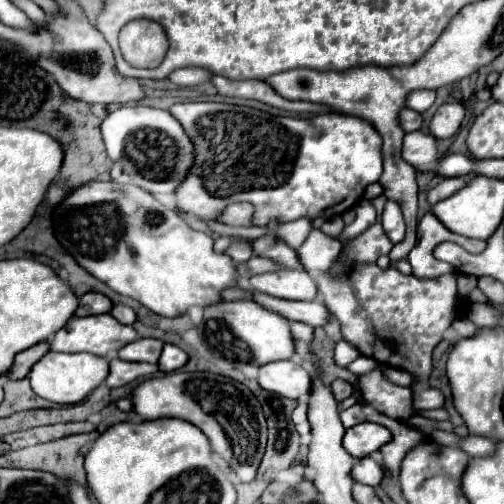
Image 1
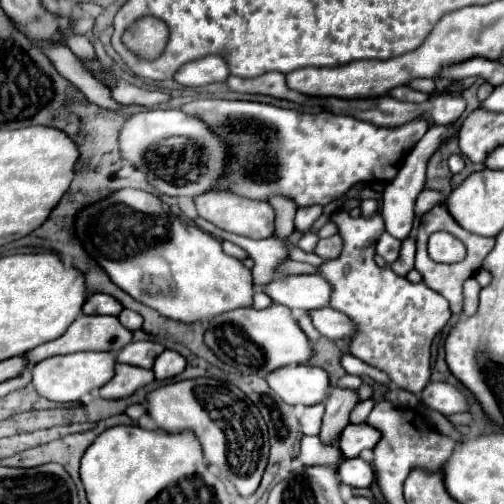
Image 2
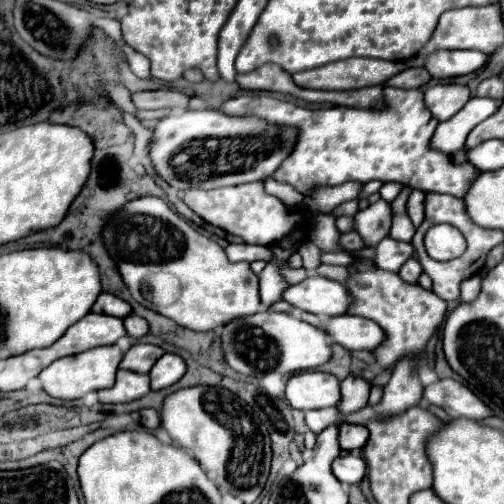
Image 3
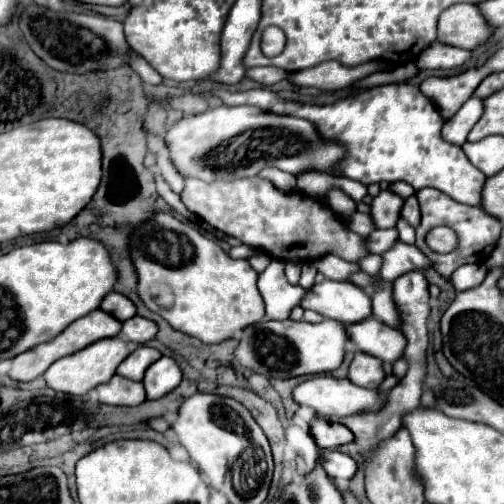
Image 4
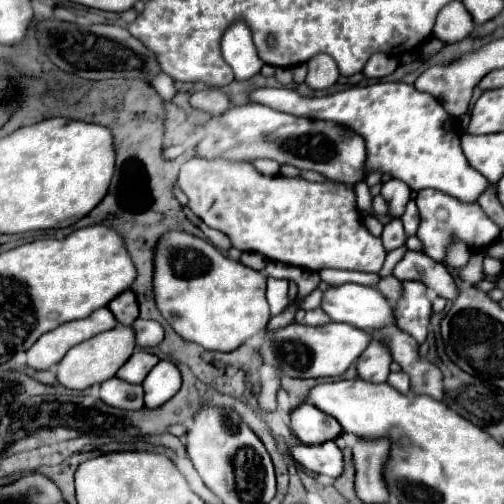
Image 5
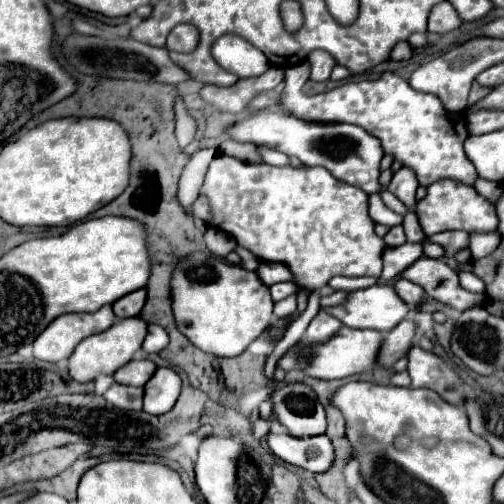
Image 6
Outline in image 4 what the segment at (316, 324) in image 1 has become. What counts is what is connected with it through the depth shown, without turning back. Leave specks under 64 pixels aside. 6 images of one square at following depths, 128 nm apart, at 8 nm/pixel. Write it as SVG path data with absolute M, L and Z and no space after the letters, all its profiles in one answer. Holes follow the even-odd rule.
M366 318L356 324L346 324L352 344L366 354L372 354L384 362L396 362L404 356L406 338L398 328L392 328L376 318Z

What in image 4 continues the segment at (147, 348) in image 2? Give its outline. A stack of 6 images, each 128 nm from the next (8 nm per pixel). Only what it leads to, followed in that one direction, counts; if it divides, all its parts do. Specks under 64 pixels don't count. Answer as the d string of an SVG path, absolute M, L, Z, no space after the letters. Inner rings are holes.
M138 346L120 366L118 366L118 372L120 376L128 378L128 380L142 380L144 378L144 372L148 370L150 364L154 364L162 354L156 350L156 348L150 348L150 346Z

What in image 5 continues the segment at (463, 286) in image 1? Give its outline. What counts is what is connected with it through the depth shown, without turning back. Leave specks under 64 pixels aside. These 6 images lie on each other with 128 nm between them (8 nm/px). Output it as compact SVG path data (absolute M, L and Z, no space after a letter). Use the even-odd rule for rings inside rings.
M472 252L470 260L468 260L468 266L460 268L460 276L464 282L470 282L470 284L476 284L478 280L484 278L484 272L482 272L482 260L484 260L486 252Z

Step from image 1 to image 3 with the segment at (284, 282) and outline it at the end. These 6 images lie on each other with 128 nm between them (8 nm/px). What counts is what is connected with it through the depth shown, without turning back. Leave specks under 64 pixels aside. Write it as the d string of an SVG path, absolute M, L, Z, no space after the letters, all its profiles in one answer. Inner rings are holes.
M312 276L296 286L290 286L284 292L284 300L304 312L330 318L348 314L348 304L352 304L348 288L324 276Z

